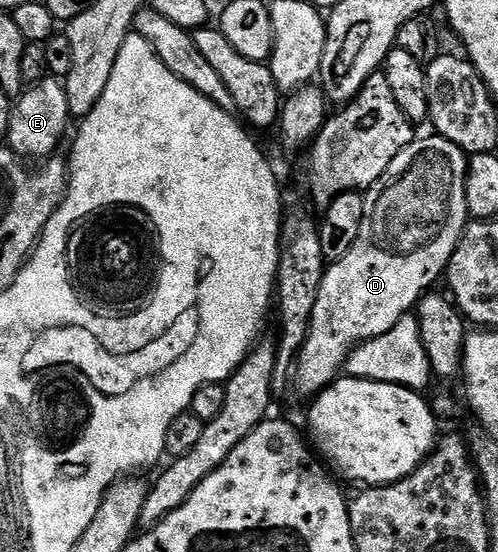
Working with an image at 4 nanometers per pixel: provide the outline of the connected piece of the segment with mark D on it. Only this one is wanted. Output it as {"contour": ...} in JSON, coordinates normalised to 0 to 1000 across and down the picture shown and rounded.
{"contour":[[[859,243],[847,250],[831,250],[831,254],[815,264],[809,274],[793,286],[793,293],[785,293],[785,301],[777,301],[777,308],[763,322],[743,337],[731,350],[733,371],[729,373],[729,409],[721,409],[721,431],[713,431],[713,446],[705,446],[705,453],[697,453],[697,460],[689,460],[689,467],[667,473],[655,484],[653,502],[641,518],[641,540],[633,547],[633,562],[624,567],[624,587],[616,598],[616,612],[608,620],[608,634],[596,650],[596,670],[592,676],[594,708],[604,708],[614,721],[627,721],[639,710],[647,710],[659,696],[667,696],[671,688],[687,679],[689,668],[699,661],[701,645],[725,623],[735,623],[739,616],[761,612],[769,605],[777,605],[791,594],[799,583],[815,578],[835,560],[845,538],[855,534],[871,520],[869,514],[878,505],[896,498],[902,476],[906,475],[906,460],[914,460],[914,446],[926,437],[926,428],[934,420],[936,406],[944,404],[946,393],[942,375],[938,373],[938,322],[942,321],[942,292],[944,284],[922,264],[914,264],[914,257],[898,257],[898,250],[876,243]]]}

